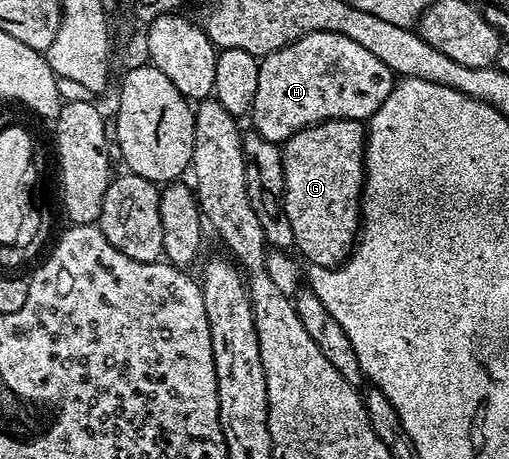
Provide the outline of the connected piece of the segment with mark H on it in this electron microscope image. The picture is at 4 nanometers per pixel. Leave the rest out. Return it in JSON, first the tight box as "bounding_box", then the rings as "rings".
{"bounding_box":[249,32,396,146],"rings":[[[313,32],[302,36],[261,57],[258,69],[260,78],[256,82],[256,102],[252,102],[249,119],[254,120],[253,131],[279,146],[291,140],[300,130],[313,124],[323,124],[325,120],[369,121],[370,115],[382,105],[384,98],[388,98],[396,83],[395,73],[384,66],[376,54],[364,50],[364,46],[352,42],[352,38],[344,38],[344,34],[335,32]]]}

